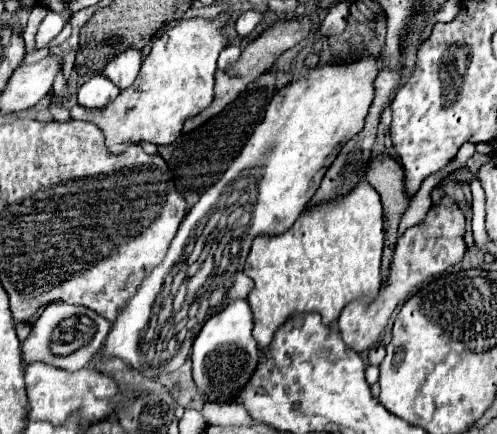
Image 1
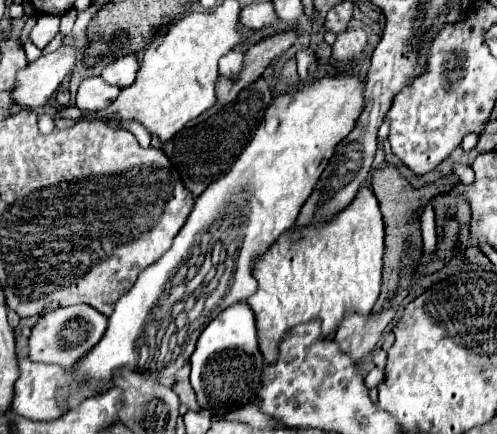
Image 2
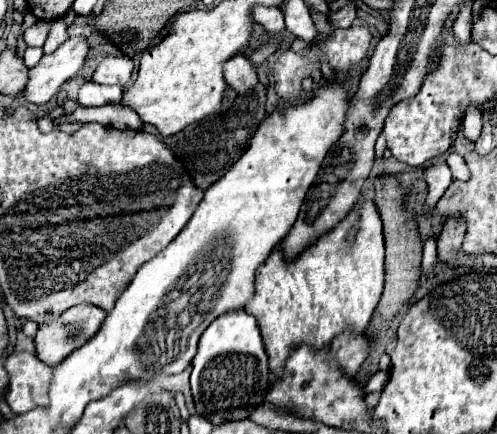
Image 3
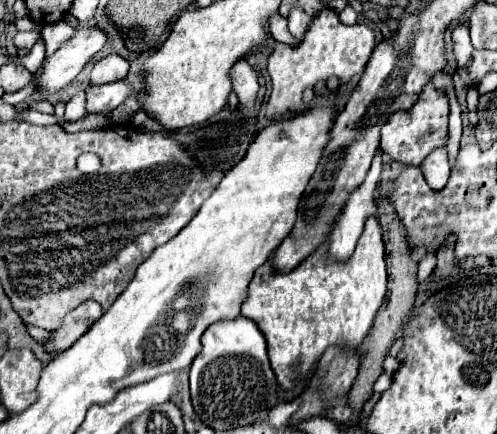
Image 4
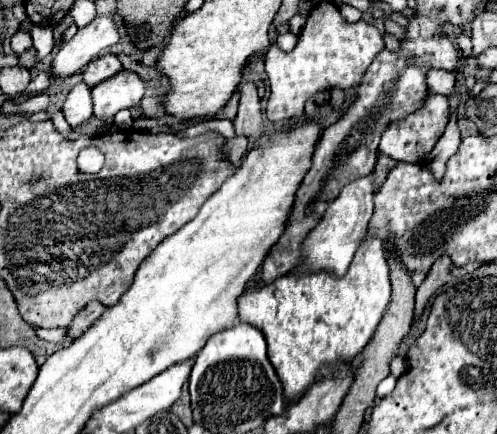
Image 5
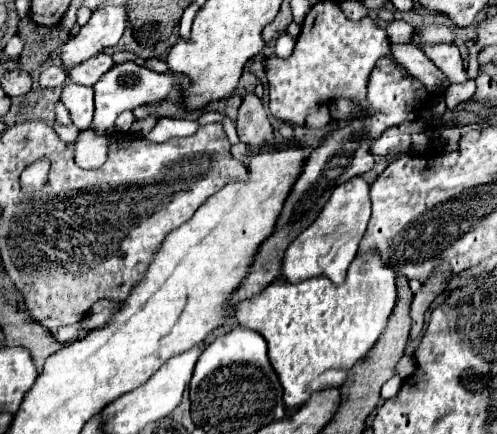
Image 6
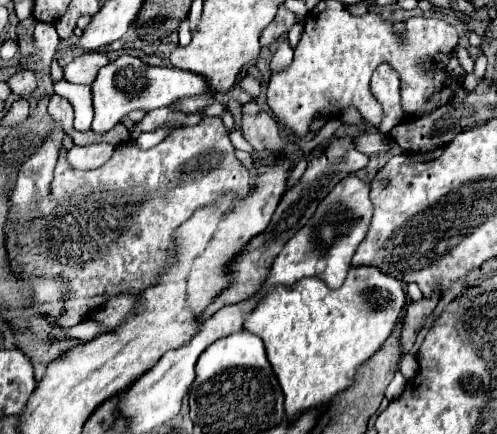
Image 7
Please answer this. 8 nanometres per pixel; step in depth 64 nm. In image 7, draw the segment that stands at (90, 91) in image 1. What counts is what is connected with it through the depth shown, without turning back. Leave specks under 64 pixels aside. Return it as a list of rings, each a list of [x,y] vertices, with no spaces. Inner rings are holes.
[[[120,56],[118,60],[110,62],[104,70],[100,70],[100,76],[92,84],[92,94],[94,94],[94,120],[90,130],[94,130],[96,134],[106,134],[132,110],[150,112],[156,108],[172,106],[182,98],[202,94],[212,96],[212,92],[206,88],[206,80],[200,78],[198,74],[180,68],[154,68],[134,56]]]

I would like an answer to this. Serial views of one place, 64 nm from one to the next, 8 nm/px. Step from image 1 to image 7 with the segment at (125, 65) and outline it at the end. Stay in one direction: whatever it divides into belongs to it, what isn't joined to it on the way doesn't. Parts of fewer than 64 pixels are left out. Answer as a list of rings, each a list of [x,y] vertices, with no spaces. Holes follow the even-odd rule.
[[[90,52],[84,56],[76,56],[64,68],[64,78],[74,84],[92,84],[98,76],[98,70],[104,68],[110,60],[104,52]]]

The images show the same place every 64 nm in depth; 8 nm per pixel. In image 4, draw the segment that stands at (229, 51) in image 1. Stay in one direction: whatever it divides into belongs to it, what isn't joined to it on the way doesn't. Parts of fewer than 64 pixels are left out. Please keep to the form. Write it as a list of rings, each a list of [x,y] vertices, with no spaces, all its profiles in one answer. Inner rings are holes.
[[[242,58],[230,68],[230,80],[232,80],[232,90],[238,94],[242,112],[252,114],[256,92],[258,92],[258,74],[256,74],[256,70]]]

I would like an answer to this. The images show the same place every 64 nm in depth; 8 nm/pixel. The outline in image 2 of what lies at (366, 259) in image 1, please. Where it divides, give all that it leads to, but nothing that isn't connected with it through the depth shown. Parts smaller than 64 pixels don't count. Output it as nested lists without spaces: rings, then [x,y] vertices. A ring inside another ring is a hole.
[[[360,188],[360,192],[354,196],[352,204],[348,204],[348,208],[344,208],[344,212],[338,212],[336,216],[332,216],[332,220],[322,220],[322,222],[312,222],[312,224],[306,224],[306,226],[294,226],[292,230],[284,232],[284,236],[280,236],[264,254],[260,254],[260,258],[256,258],[252,262],[252,276],[258,280],[258,290],[256,294],[252,294],[246,302],[250,304],[250,308],[254,310],[256,314],[256,332],[258,332],[258,348],[264,356],[264,360],[268,364],[272,364],[278,356],[278,344],[284,336],[284,332],[288,332],[288,328],[294,328],[296,324],[302,324],[302,322],[308,322],[308,320],[314,320],[314,318],[320,318],[322,320],[322,334],[324,336],[330,336],[342,316],[346,312],[358,312],[358,314],[370,314],[376,300],[378,300],[378,294],[380,294],[380,280],[382,280],[382,256],[384,256],[384,224],[382,224],[382,212],[380,212],[380,206],[378,206],[378,200],[374,196],[374,192],[370,188]]]

